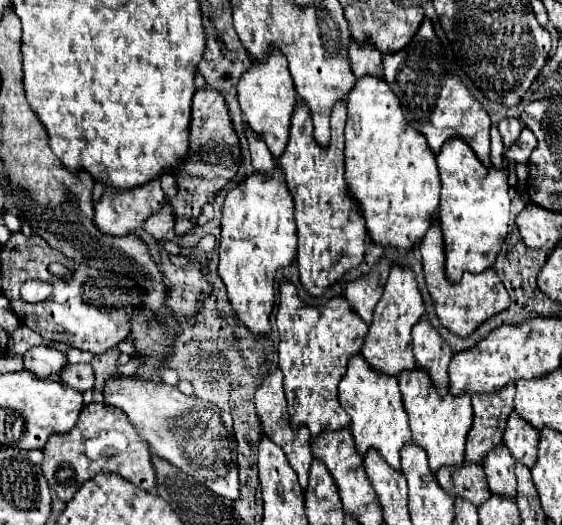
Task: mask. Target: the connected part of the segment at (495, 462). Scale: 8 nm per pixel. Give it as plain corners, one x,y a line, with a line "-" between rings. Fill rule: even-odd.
497,446
483,462
483,470
489,482
491,494
499,496
517,496
517,480
515,480
515,460
511,458
505,446

